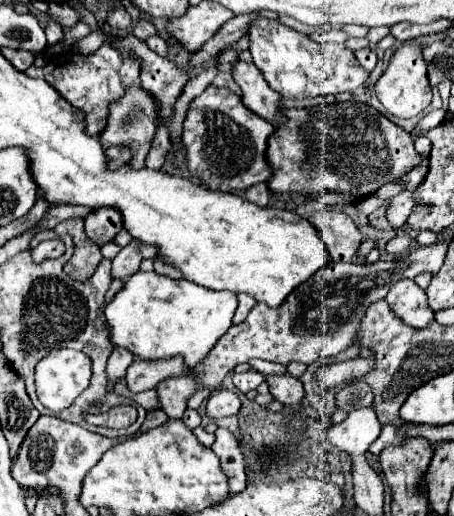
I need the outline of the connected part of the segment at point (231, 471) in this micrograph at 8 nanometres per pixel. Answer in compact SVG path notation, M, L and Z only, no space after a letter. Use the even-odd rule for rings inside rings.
M219 427L215 431L215 443L211 445L213 451L217 453L217 457L221 459L221 467L229 479L229 487L231 487L231 495L237 495L239 491L245 489L247 485L247 475L245 475L245 463L243 463L243 453L239 449L237 439L233 437L233 433L229 433L229 429Z

